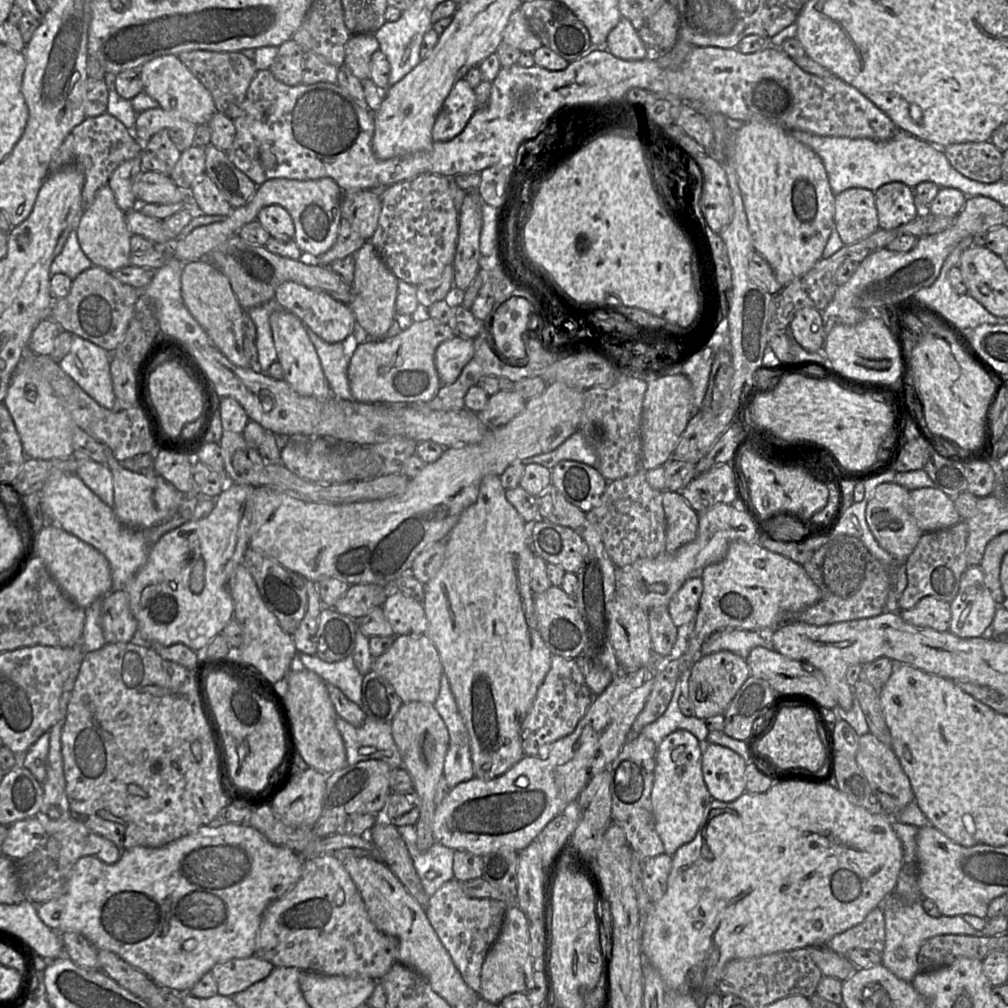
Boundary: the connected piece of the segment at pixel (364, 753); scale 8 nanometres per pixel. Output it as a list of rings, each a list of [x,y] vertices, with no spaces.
[[[338,716],[336,726],[344,741],[347,765],[376,759],[386,762],[391,768],[402,767],[403,760],[392,735],[391,722],[375,721],[367,717],[361,726],[353,726]]]

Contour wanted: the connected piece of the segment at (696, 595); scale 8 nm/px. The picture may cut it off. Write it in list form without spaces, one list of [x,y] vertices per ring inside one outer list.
[[[694,576],[686,580],[671,598],[668,604],[668,612],[680,631],[683,631],[694,621],[702,592],[702,578]]]

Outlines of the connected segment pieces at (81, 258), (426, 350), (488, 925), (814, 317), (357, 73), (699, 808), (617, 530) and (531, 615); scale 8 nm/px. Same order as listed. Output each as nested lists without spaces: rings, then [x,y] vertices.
[[[73,230],[69,234],[62,251],[51,263],[50,275],[63,273],[73,280],[81,272],[92,266],[92,262],[80,247],[76,231]]]
[[[426,315],[413,317],[411,324],[392,338],[368,340],[357,346],[347,369],[352,399],[362,403],[425,403],[431,400],[441,387],[435,366],[435,351],[443,341],[455,336],[448,325]]]
[[[460,881],[446,882],[430,897],[426,915],[441,943],[450,954],[465,983],[479,993],[481,970],[486,955],[499,936],[507,907],[504,903],[484,898],[469,897],[464,893]]]
[[[800,309],[789,324],[793,338],[808,352],[817,352],[824,346],[825,330],[821,311]]]
[[[372,33],[354,34],[345,44],[345,66],[360,81],[370,79],[371,57],[379,49]]]
[[[679,729],[657,747],[651,801],[655,829],[670,856],[694,839],[712,801],[703,779],[702,744],[691,732]]]
[[[638,471],[634,475],[609,481],[599,504],[586,513],[587,519],[599,531],[606,552],[617,568],[666,552],[663,492],[650,487],[645,472]]]
[[[487,475],[482,479],[477,500],[462,512],[457,524],[445,538],[444,562],[435,577],[425,584],[424,599],[422,601],[427,618],[425,634],[434,643],[439,653],[443,673],[446,674],[449,680],[459,712],[468,730],[475,778],[483,780],[491,780],[504,774],[524,757],[520,728],[533,704],[539,686],[551,668],[552,659],[552,653],[538,630],[534,593],[530,584],[530,572],[535,556],[530,544],[530,525],[523,520],[513,505],[506,499],[505,492],[506,490],[503,488],[499,476]]]

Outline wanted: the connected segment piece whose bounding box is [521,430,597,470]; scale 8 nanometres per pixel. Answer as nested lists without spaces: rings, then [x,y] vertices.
[[[575,431],[555,450],[532,456],[521,461],[523,465],[540,464],[548,469],[554,468],[556,464],[563,460],[572,460],[596,467],[597,456],[588,445],[582,432]]]

